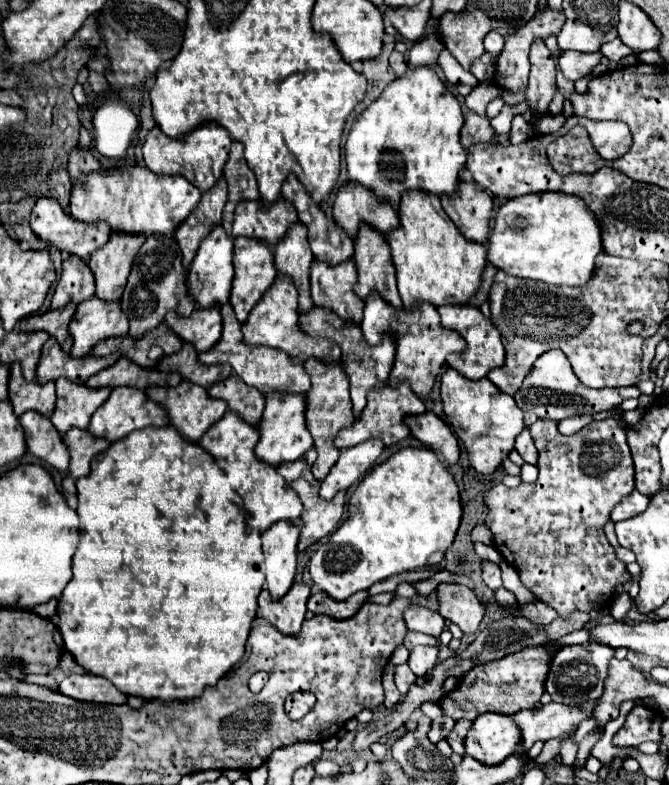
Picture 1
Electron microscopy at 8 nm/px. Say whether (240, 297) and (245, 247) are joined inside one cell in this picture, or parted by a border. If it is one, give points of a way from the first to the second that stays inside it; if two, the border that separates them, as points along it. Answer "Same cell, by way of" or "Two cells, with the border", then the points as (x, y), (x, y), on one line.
Same cell, by way of (242, 272)

